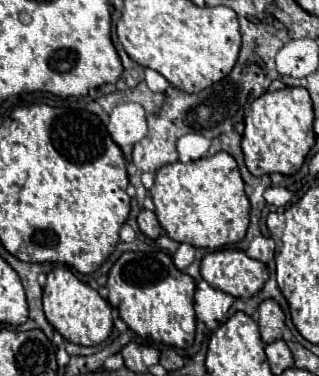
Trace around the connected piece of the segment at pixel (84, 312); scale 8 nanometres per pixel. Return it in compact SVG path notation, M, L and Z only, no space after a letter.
M55 268L47 274L43 288L43 308L49 324L69 342L81 346L101 344L113 330L113 314L107 300L99 296L89 284L81 282L69 268Z

